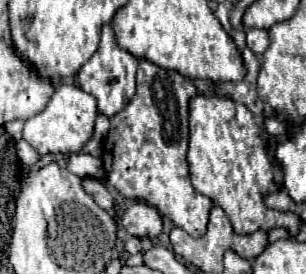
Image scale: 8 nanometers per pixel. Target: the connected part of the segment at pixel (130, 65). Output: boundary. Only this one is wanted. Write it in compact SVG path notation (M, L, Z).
M106 24L102 28L102 38L100 38L100 46L98 46L96 54L78 72L78 82L80 82L80 88L84 92L92 94L98 100L98 112L102 112L106 116L114 116L134 96L134 90L136 90L136 80L134 80L136 78L136 70L138 70L138 58L132 56L128 50L122 50L116 44L112 24Z

